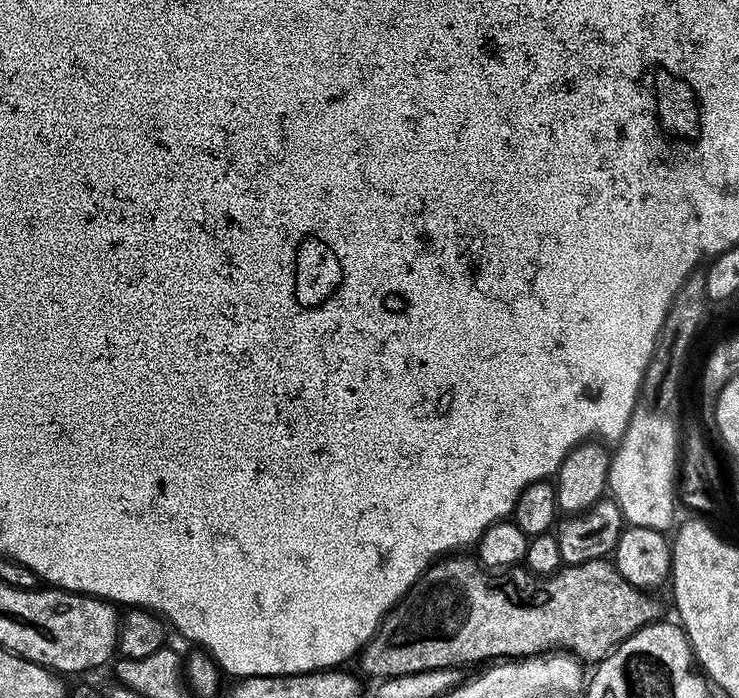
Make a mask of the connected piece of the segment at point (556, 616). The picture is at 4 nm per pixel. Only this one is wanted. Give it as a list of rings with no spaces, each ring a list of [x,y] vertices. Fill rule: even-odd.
[[[440,558],[435,561],[428,569],[423,572],[414,582],[412,589],[403,596],[390,611],[384,615],[372,639],[364,645],[359,653],[360,660],[359,671],[365,677],[374,676],[372,678],[385,678],[391,676],[418,674],[420,671],[438,670],[442,667],[452,667],[463,669],[466,664],[478,664],[482,660],[484,662],[496,662],[501,658],[523,658],[525,656],[538,656],[547,654],[553,650],[563,650],[576,657],[581,662],[599,662],[605,660],[606,657],[615,650],[619,644],[626,638],[630,638],[640,628],[645,628],[647,624],[655,624],[661,619],[660,604],[655,600],[653,593],[648,590],[636,588],[630,582],[626,582],[626,578],[622,578],[622,574],[615,566],[613,566],[606,558],[592,559],[590,562],[582,564],[574,564],[571,566],[561,567],[560,571],[553,573],[547,577],[532,592],[529,600],[524,600],[524,596],[512,584],[503,584],[500,580],[488,580],[489,573],[485,571],[479,560],[469,558],[469,560],[456,560],[460,558]]]

